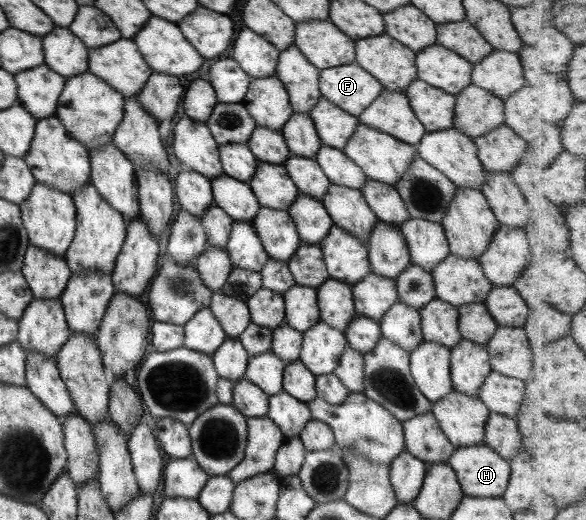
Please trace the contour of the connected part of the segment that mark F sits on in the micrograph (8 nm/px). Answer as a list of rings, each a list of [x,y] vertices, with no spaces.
[[[353,62],[319,71],[318,90],[327,102],[358,117],[379,96],[383,87]]]

